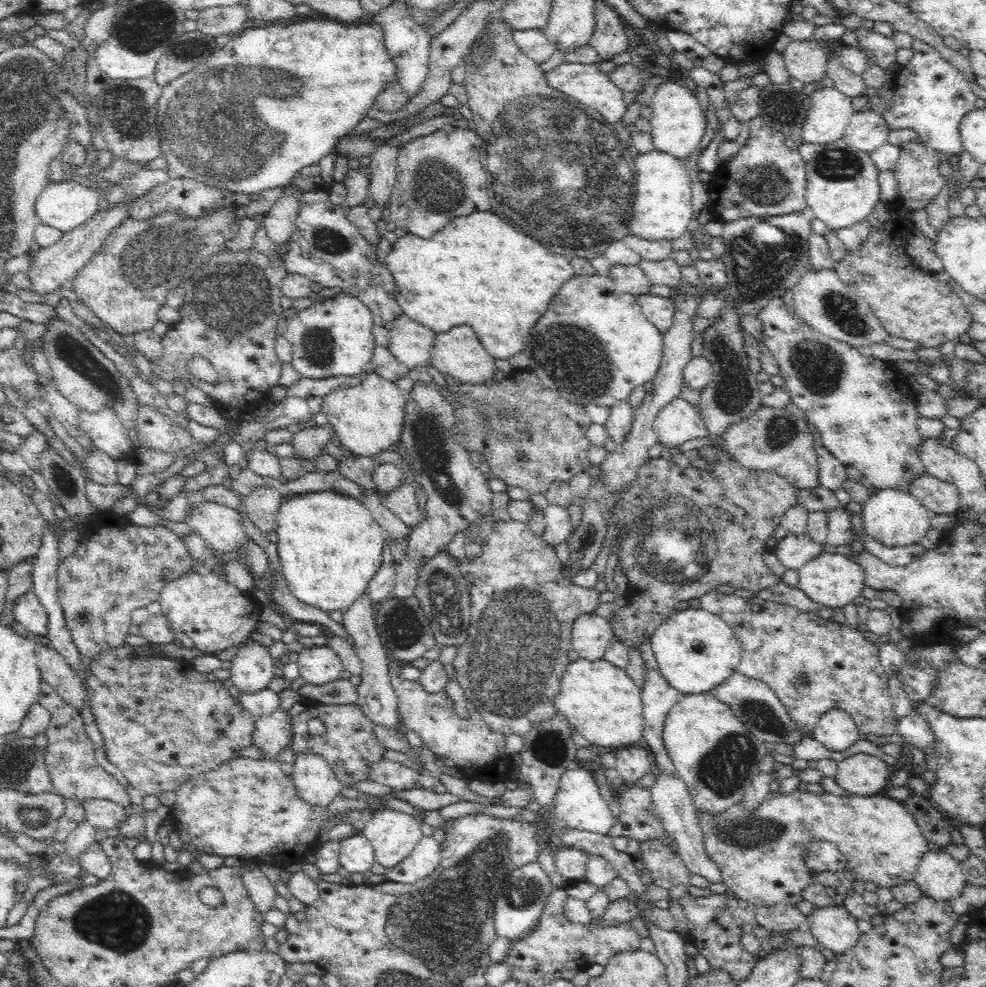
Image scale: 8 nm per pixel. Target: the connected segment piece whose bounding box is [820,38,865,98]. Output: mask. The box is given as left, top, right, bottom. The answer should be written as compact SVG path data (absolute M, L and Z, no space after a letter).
M834 38L820 41L829 54L826 75L834 80L834 86L851 98L862 96L864 92L864 79L862 75L851 73L841 61L841 41Z

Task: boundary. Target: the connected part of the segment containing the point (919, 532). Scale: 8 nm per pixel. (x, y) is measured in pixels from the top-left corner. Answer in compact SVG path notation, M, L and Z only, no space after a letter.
M885 488L876 491L862 504L862 529L866 541L876 541L886 547L906 546L918 543L929 527L930 512L920 505L909 492Z

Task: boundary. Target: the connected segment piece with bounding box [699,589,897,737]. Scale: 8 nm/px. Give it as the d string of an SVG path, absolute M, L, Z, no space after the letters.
M716 589L699 597L701 608L720 617L736 635L742 647L737 671L748 678L761 680L774 691L786 715L803 737L813 736L820 718L830 710L842 709L854 719L860 733L885 737L897 733L897 717L888 690L888 674L879 659L879 650L867 641L861 628L850 629L845 623L825 620L814 611L801 611L787 604L745 599Z

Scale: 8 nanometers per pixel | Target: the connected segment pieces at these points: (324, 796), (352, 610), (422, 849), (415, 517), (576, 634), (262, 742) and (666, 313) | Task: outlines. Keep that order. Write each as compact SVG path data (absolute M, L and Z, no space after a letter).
M312 752L296 755L291 780L304 803L326 808L344 788L321 756Z
M366 592L361 594L344 612L343 627L353 638L352 645L356 654L362 661L361 683L357 686L359 700L357 704L361 707L363 714L371 720L374 725L384 726L398 733L401 728L400 709L398 709L398 696L391 683L389 673L389 657L383 647L378 629L376 628L374 608L372 601L368 601Z
M423 837L413 852L395 867L384 869L380 879L400 884L414 884L430 876L441 861L441 846L433 837Z
M402 480L400 486L389 494L389 498L383 499L386 508L400 517L410 528L422 519L414 489L410 483Z
M592 612L574 619L570 636L571 646L578 656L589 661L602 659L606 647L613 640L607 620Z
M301 701L294 704L288 711L283 711L280 706L268 716L255 717L254 733L251 735L250 746L256 746L263 754L263 760L267 762L278 762L278 755L290 748L292 744L292 719L296 718L306 708L307 702Z
M652 294L636 297L638 306L643 315L664 334L673 325L675 317L675 302L669 298L660 298Z

